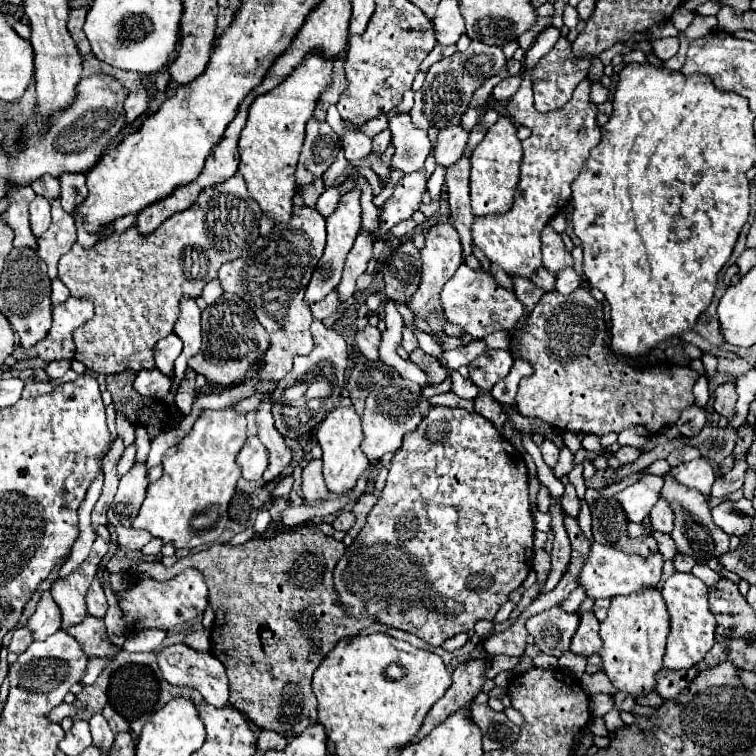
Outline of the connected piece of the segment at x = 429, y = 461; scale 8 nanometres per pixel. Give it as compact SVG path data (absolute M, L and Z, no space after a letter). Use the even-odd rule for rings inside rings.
M431 405L421 425L403 437L377 505L335 567L341 609L353 617L375 615L379 623L415 633L437 647L457 633L471 631L477 621L497 615L509 593L533 569L533 533L523 455L479 413Z

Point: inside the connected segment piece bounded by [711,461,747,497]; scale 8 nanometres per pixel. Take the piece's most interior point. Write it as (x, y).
(731, 481)

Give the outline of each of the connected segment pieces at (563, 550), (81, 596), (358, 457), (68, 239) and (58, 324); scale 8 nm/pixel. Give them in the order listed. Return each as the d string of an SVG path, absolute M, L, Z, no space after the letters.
M551 497L549 515L551 515L551 531L553 531L553 553L551 553L551 573L547 577L543 593L549 593L555 589L555 585L567 571L567 563L569 563L569 555L571 555L571 541L569 541L565 523L563 523L565 513L563 513L559 501L553 497Z
M97 537L89 557L71 575L67 575L63 579L55 579L51 583L51 595L63 613L63 629L67 625L83 621L83 617L87 615L85 593L107 551L109 551L109 543L101 537Z
M335 407L327 413L325 421L317 427L317 441L323 449L323 473L325 473L325 483L333 493L345 493L355 487L357 479L369 469L371 461L365 457L361 451L361 417L357 415L355 407Z
M51 201L53 207L53 223L51 227L37 239L37 253L45 259L49 267L49 277L57 277L57 263L61 255L67 253L71 245L77 243L77 231L75 221L71 213L65 213L61 207L61 201Z
M69 297L69 301L53 307L53 323L47 337L29 349L25 349L23 345L15 345L13 357L15 359L39 357L43 361L73 359L75 355L73 329L83 325L89 317L93 317L93 303Z

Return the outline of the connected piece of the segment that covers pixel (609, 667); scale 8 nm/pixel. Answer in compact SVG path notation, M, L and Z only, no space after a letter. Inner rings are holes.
M651 589L627 597L613 597L609 615L599 627L599 635L603 639L599 657L603 661L603 671L611 679L613 687L637 697L655 691L655 675L663 667L665 639L669 635L669 613L661 593Z

